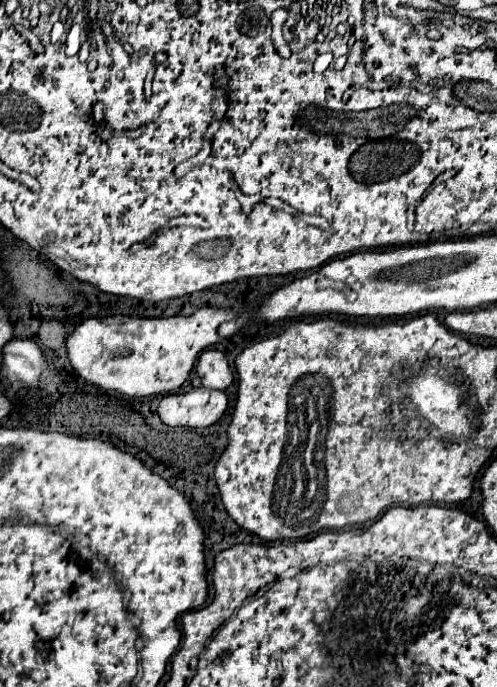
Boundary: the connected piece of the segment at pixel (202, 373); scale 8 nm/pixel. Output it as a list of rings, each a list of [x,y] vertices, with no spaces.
[[[204,351],[198,359],[198,377],[206,389],[226,389],[232,383],[232,371],[222,351]]]

